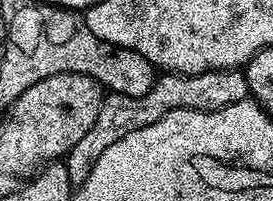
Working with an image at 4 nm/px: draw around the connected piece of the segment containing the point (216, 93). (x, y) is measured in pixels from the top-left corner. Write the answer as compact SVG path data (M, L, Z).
M233 69L231 71L207 71L201 75L174 75L164 73L157 78L156 83L142 97L126 97L125 95L109 94L104 100L98 113L98 121L88 130L70 149L66 156L68 176L73 185L83 185L86 177L94 169L98 157L114 141L126 137L134 129L142 129L154 121L158 121L167 111L178 109L191 109L192 111L217 111L223 107L229 107L235 103L241 103L243 99L249 98L248 76L243 70Z

